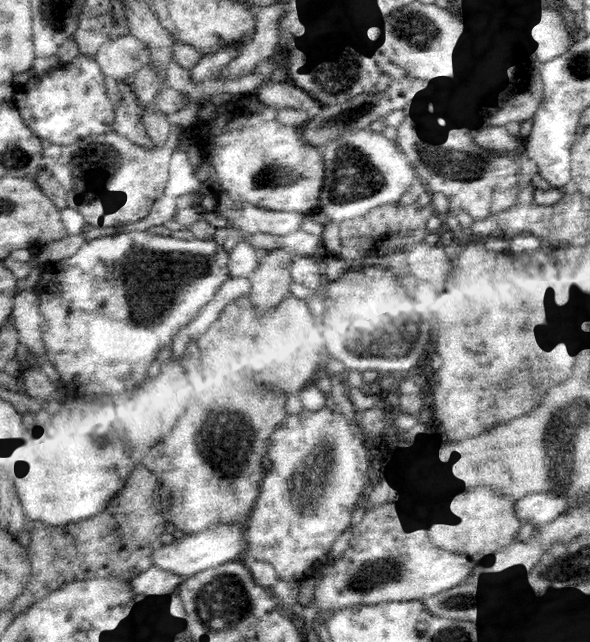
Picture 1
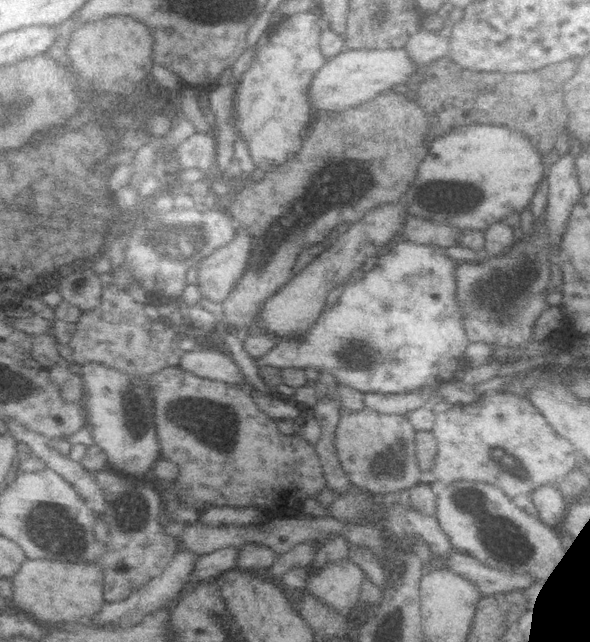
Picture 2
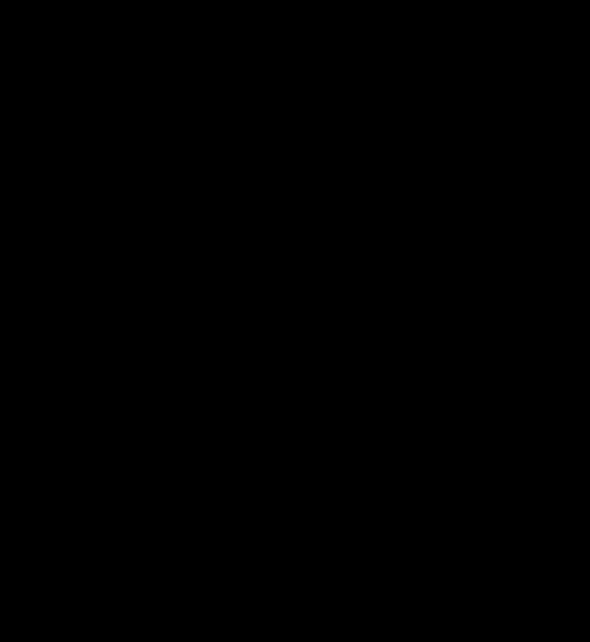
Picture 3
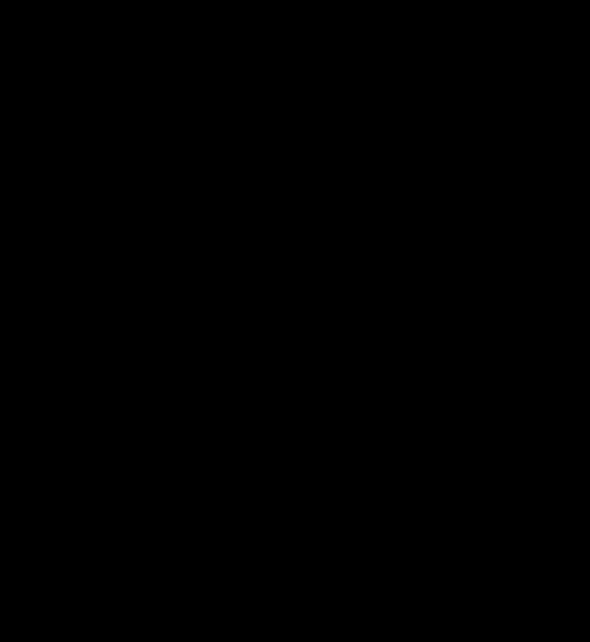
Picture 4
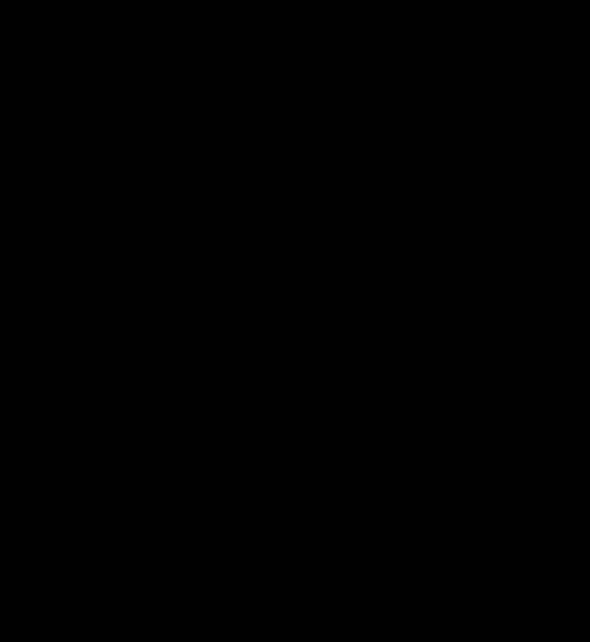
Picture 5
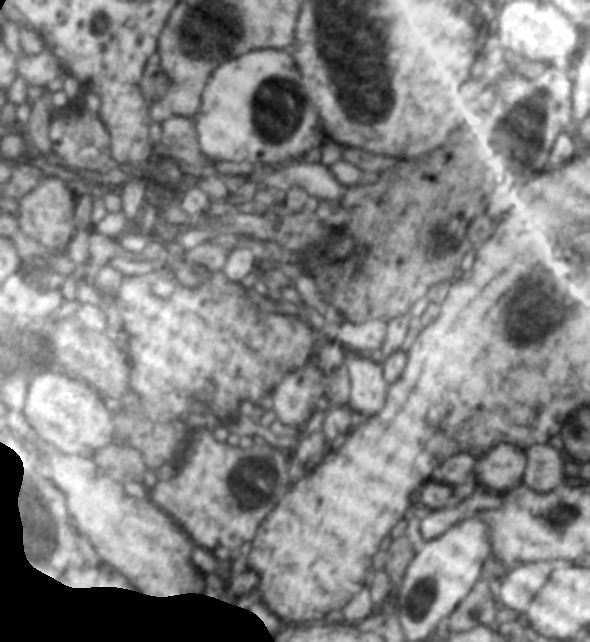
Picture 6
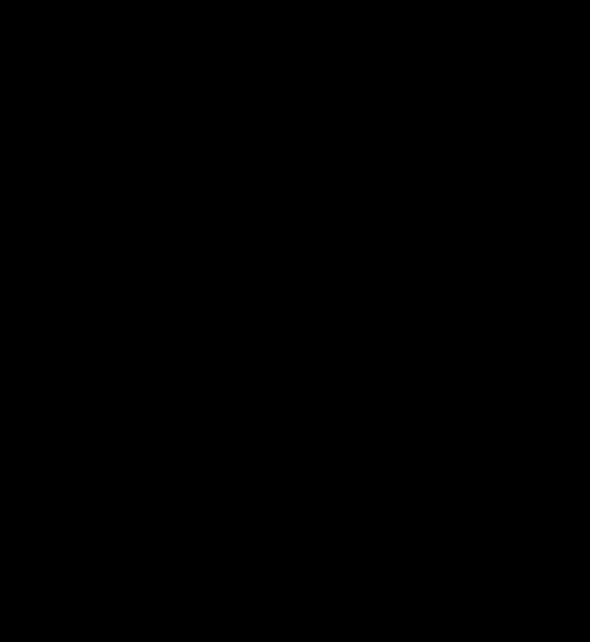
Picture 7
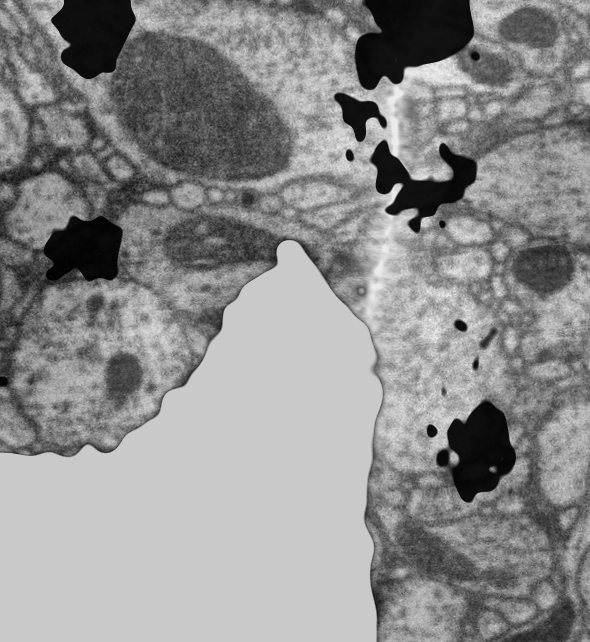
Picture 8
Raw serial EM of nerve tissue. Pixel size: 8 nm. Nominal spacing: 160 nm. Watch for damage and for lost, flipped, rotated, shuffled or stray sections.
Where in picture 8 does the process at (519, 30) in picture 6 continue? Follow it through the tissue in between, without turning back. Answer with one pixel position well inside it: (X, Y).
(46, 208)

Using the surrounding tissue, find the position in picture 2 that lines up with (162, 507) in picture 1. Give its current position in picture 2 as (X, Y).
(423, 116)

